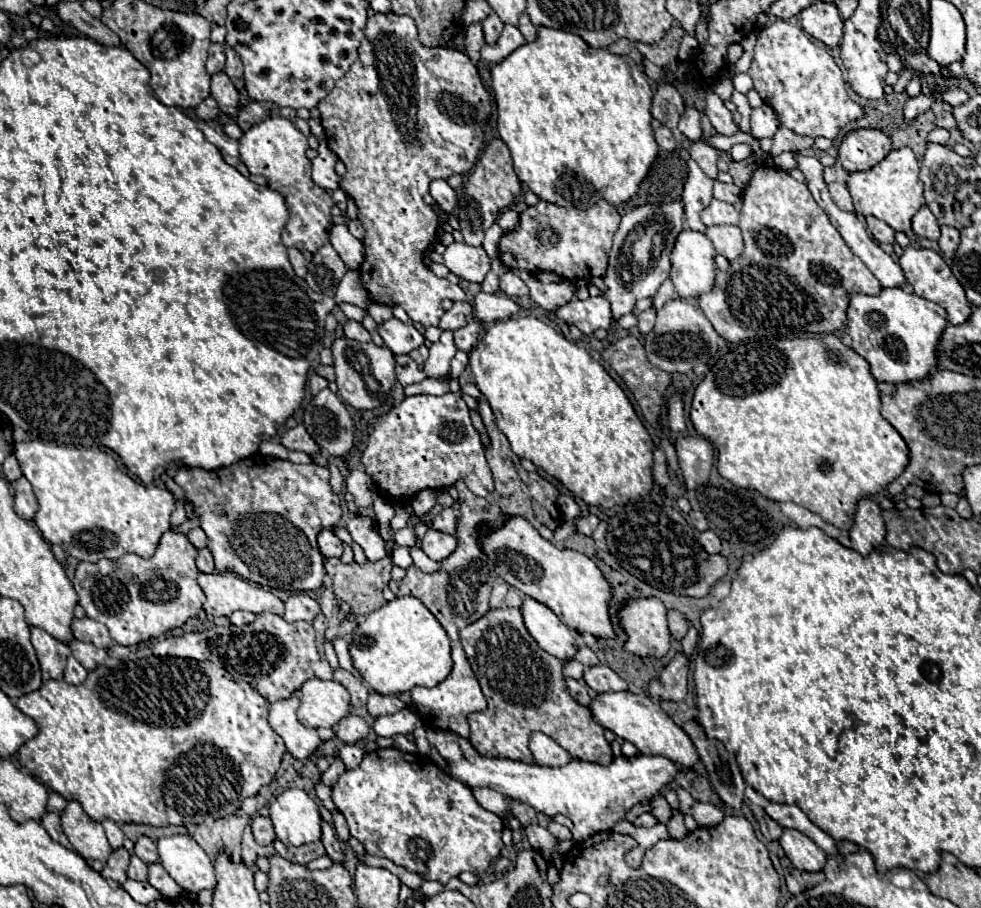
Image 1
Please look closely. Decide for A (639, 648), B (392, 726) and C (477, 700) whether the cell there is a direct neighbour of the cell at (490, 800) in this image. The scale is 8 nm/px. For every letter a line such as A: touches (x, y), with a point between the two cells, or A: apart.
A: apart
B: apart
C: apart

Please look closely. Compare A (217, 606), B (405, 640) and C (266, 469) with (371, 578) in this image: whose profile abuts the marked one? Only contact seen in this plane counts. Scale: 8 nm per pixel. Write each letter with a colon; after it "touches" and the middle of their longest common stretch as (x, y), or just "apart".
A: apart
B: touches (374, 609)
C: touches (324, 569)

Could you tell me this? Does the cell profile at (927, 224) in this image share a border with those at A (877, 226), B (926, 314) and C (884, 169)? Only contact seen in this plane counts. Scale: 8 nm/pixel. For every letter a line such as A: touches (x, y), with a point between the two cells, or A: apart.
A: apart
B: apart
C: touches (913, 216)

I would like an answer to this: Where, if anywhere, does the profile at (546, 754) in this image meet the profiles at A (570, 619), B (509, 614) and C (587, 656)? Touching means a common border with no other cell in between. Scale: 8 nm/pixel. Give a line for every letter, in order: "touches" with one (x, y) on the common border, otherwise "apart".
A: apart
B: touches (551, 739)
C: apart

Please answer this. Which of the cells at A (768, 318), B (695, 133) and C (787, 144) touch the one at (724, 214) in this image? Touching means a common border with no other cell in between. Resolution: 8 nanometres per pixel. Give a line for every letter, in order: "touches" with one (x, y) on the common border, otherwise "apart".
A: touches (738, 216)
B: apart
C: apart

